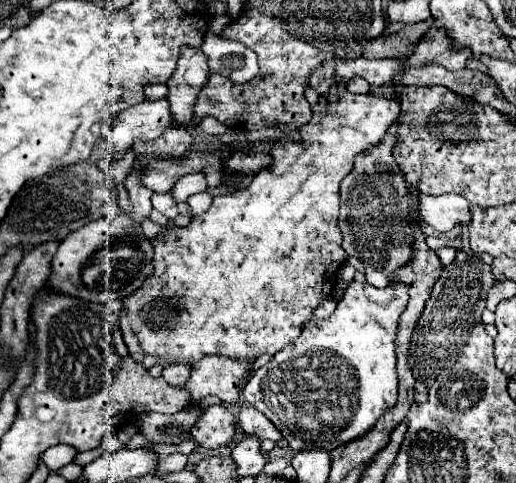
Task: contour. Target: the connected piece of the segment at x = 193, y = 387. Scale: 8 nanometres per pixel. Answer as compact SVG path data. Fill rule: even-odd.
M204 356L192 366L190 378L184 384L192 402L200 402L204 396L214 394L222 402L236 402L238 390L250 374L250 362L238 362L232 358Z

